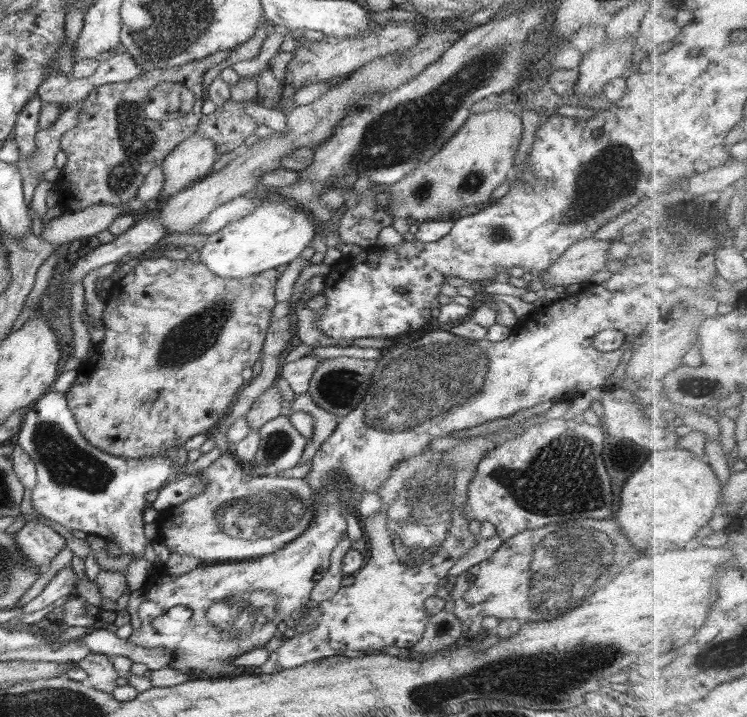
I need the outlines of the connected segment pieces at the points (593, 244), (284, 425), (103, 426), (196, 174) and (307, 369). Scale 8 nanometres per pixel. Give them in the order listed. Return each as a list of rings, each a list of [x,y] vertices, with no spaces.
[[[593,236],[578,241],[537,277],[546,285],[545,290],[555,286],[566,288],[577,283],[586,285],[590,276],[604,270],[606,262],[610,261],[608,249],[610,241]]]
[[[279,415],[259,428],[258,452],[245,468],[256,476],[275,477],[281,470],[301,462],[308,439],[300,434],[288,417]]]
[[[161,257],[139,261],[138,265],[123,279],[114,281],[105,301],[106,309],[102,316],[106,333],[104,339],[95,344],[93,356],[80,363],[76,379],[70,387],[70,391],[65,394],[68,407],[86,440],[92,446],[111,455],[127,459],[142,459],[149,456],[168,456],[167,451],[171,446],[181,447],[184,446],[186,440],[196,434],[208,435],[211,433],[230,412],[235,398],[246,386],[246,380],[242,378],[242,370],[254,366],[262,356],[266,332],[273,316],[272,311],[277,304],[275,285],[278,278],[279,271],[272,269],[240,280],[230,280],[214,275],[202,261],[170,260],[170,258]]]
[[[198,131],[192,133],[164,159],[162,195],[174,195],[201,181],[213,172],[212,165],[219,157],[210,137],[198,135]]]
[[[306,355],[294,362],[283,361],[279,377],[285,378],[296,396],[308,393],[310,380],[321,360],[314,355]]]

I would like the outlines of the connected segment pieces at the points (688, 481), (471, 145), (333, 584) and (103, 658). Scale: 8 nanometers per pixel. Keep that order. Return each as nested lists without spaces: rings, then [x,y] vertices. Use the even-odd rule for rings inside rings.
[[[680,447],[652,452],[626,480],[614,518],[636,548],[680,550],[719,514],[722,494],[722,482],[706,458]]]
[[[510,106],[508,109],[472,113],[428,163],[418,164],[398,182],[388,185],[388,196],[384,198],[387,212],[394,219],[400,217],[411,222],[425,222],[449,219],[454,211],[474,210],[477,204],[488,202],[494,188],[510,178],[521,138],[519,110]]]
[[[344,533],[338,546],[334,548],[330,555],[330,566],[328,572],[316,583],[310,594],[310,599],[322,603],[330,599],[340,589],[341,580],[344,577],[342,572],[342,560],[352,549],[352,542],[349,540],[347,533]]]
[[[89,653],[77,663],[84,672],[87,672],[86,683],[90,687],[107,693],[112,693],[118,687],[116,684],[118,672],[108,660],[107,655]]]

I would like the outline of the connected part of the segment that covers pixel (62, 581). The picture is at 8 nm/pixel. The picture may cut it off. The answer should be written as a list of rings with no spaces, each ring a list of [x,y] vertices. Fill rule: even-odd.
[[[71,565],[60,569],[44,590],[32,601],[21,607],[21,610],[33,612],[54,604],[58,598],[74,592],[76,586],[74,580],[76,580],[76,574]]]

